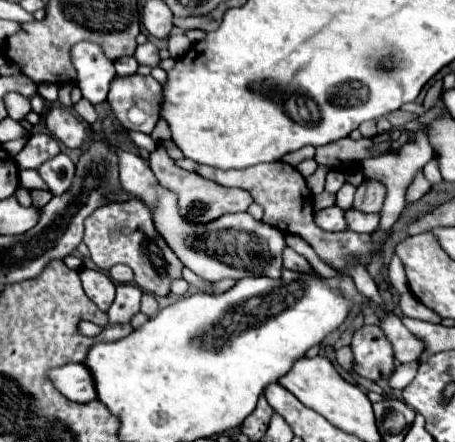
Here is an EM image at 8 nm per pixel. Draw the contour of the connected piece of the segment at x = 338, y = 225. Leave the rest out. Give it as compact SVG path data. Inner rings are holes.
M330 206L324 210L318 210L316 214L316 224L322 230L344 230L346 228L346 220L344 220L344 210L338 206Z

